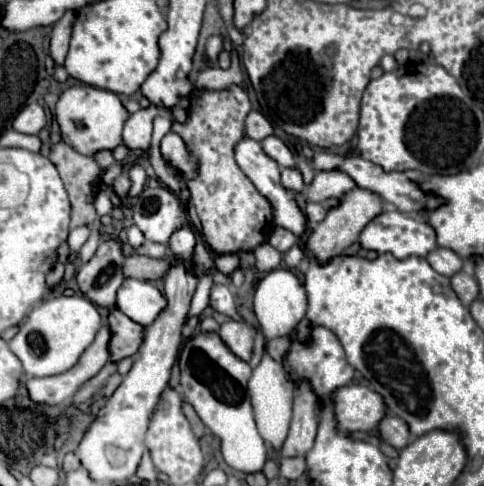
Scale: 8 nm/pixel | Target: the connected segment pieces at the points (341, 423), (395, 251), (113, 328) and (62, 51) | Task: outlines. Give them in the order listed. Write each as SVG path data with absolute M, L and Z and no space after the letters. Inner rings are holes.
M362 384L338 388L332 396L338 428L342 432L368 432L376 430L388 408L384 398Z
M382 212L376 216L360 234L358 242L366 250L376 250L376 252L390 252L394 258L402 260L408 256L426 256L430 254L438 244L436 244L436 232L426 220L414 220L402 212Z
M112 310L108 318L108 330L110 330L110 360L120 362L126 356L134 356L142 344L142 326L132 322L128 316L124 316L120 310Z
M66 12L62 16L62 20L58 20L54 24L52 36L50 36L50 56L56 62L56 66L62 66L68 54L68 40L70 40L70 32L72 32L72 24L76 20L74 12Z

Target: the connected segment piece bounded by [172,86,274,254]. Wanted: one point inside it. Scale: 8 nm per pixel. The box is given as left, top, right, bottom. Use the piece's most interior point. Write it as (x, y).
(234, 217)

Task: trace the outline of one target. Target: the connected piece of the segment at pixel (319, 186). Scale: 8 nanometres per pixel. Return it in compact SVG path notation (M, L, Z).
M338 168L322 170L322 172L316 172L312 184L308 186L308 200L322 202L328 198L340 198L354 186L356 186L356 182L346 172L342 172Z

